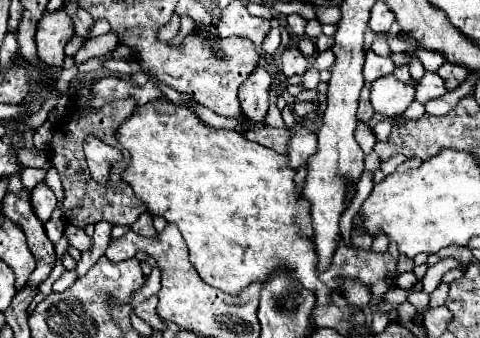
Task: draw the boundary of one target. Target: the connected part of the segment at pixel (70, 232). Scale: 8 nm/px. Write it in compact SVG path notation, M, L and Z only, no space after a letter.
M67 224L67 226L65 226L63 236L67 238L69 246L73 246L73 248L77 248L77 250L81 250L81 252L89 250L89 246L91 246L91 238L89 238L81 228L77 228L77 226L73 226L73 224Z

